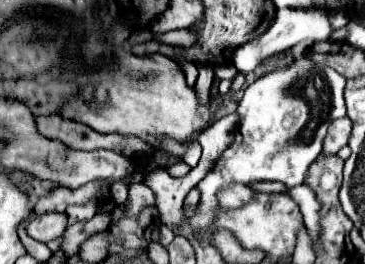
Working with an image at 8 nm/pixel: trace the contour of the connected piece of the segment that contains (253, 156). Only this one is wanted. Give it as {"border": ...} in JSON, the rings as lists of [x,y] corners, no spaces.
{"border":[[[295,60],[289,68],[269,72],[255,80],[251,86],[245,88],[245,94],[239,102],[237,114],[239,114],[239,126],[233,144],[221,154],[221,158],[215,162],[213,170],[197,184],[201,190],[201,206],[199,214],[193,218],[191,226],[193,228],[207,228],[213,222],[213,210],[217,206],[217,190],[221,190],[227,184],[241,182],[241,184],[251,184],[257,180],[275,180],[283,182],[287,188],[303,184],[305,172],[311,166],[311,162],[321,154],[321,144],[327,134],[327,126],[345,116],[345,100],[343,100],[343,90],[345,90],[345,78],[337,74],[333,68],[325,66],[315,66],[313,62],[307,60]]]}

